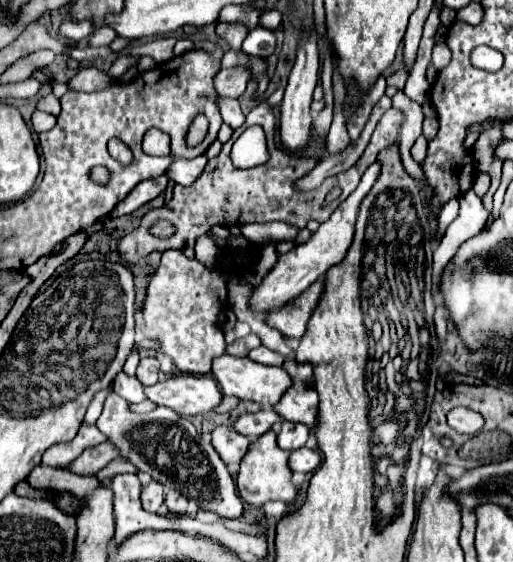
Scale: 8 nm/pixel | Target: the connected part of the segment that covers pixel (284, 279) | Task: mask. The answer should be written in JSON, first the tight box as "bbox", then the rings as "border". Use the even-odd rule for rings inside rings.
{"bbox":[250,160,382,310],"border":[[[378,160],[368,166],[368,170],[364,172],[358,188],[330,214],[330,218],[326,222],[320,224],[320,228],[310,236],[310,240],[304,246],[296,246],[294,250],[290,250],[286,254],[280,254],[276,266],[268,272],[268,276],[262,280],[262,284],[254,290],[254,296],[250,300],[252,308],[256,308],[256,310],[274,310],[274,308],[284,306],[292,298],[300,296],[308,286],[312,286],[318,280],[318,276],[328,272],[330,266],[338,264],[346,256],[348,246],[352,244],[352,238],[354,238],[358,208],[360,208],[364,196],[368,194],[368,190],[372,190],[374,182],[378,180],[380,168],[382,166],[380,166]]]}

